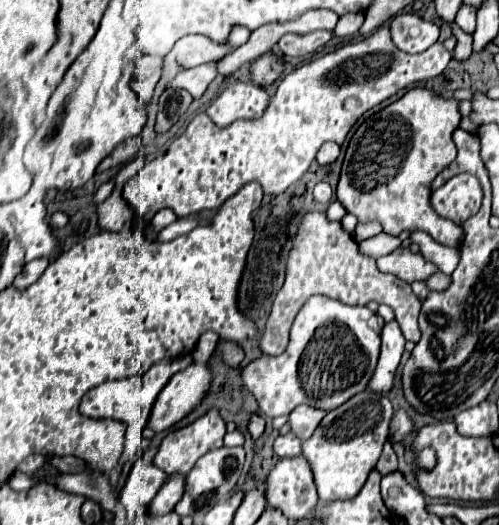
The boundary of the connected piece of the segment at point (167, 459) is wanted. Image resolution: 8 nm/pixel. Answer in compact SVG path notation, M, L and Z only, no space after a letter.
M210 410L208 414L204 414L202 418L198 418L196 422L192 422L190 426L186 428L180 428L172 434L168 434L162 444L160 444L156 456L152 458L152 464L158 466L160 470L164 470L166 474L186 474L188 470L192 470L194 462L204 456L206 452L214 450L214 448L220 448L222 446L222 438L226 434L226 424L224 420L220 418L218 410Z

